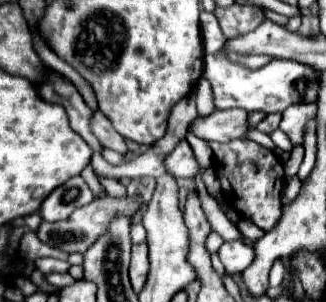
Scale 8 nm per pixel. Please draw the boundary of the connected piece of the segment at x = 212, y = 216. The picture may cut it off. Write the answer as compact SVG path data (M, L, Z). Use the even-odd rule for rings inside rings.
M201 176L195 178L195 184L201 200L202 208L211 228L215 230L224 241L241 240L248 246L253 246L253 242L240 235L236 225L231 223L225 213L221 211L218 202L209 196L205 186L203 186Z

